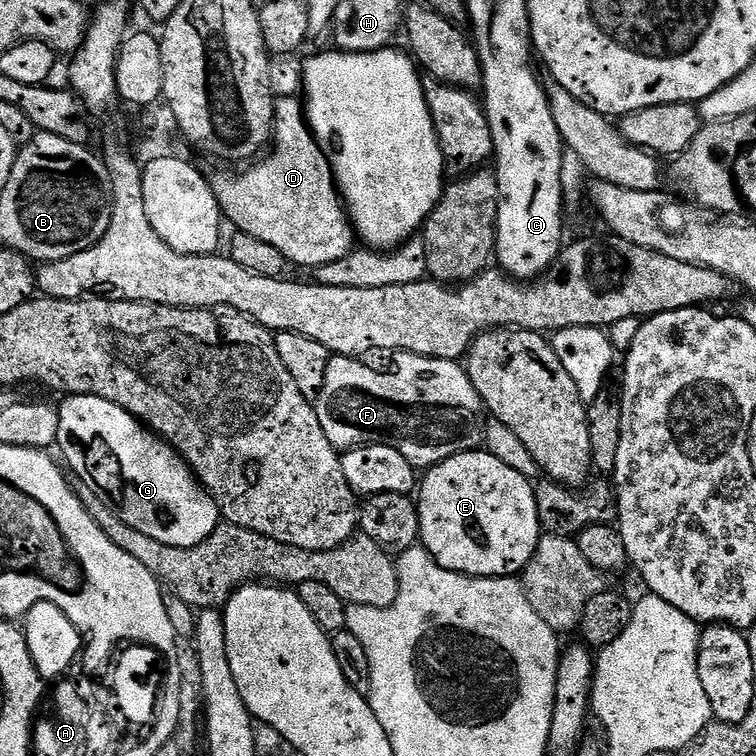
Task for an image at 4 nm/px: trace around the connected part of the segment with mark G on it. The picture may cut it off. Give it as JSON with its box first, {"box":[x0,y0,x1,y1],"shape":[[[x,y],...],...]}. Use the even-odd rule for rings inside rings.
{"box":[56,394,222,546],"shape":[[[72,394],[65,400],[68,401],[64,405],[59,405],[60,421],[56,423],[56,444],[64,455],[63,463],[80,475],[80,484],[90,486],[98,496],[104,497],[127,524],[134,526],[134,530],[142,530],[163,544],[191,546],[210,538],[212,532],[220,527],[222,517],[214,498],[196,479],[192,467],[167,440],[145,427],[122,406],[100,396]]]}

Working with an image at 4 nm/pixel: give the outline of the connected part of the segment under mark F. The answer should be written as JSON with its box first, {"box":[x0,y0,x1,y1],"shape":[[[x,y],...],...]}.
{"box":[314,354,486,470],"shape":[[[400,354],[389,368],[375,368],[364,358],[333,355],[326,366],[326,382],[314,400],[318,422],[337,450],[362,444],[388,444],[409,460],[413,468],[427,470],[460,452],[475,452],[484,442],[486,409],[474,390],[465,365],[455,360]]]}

